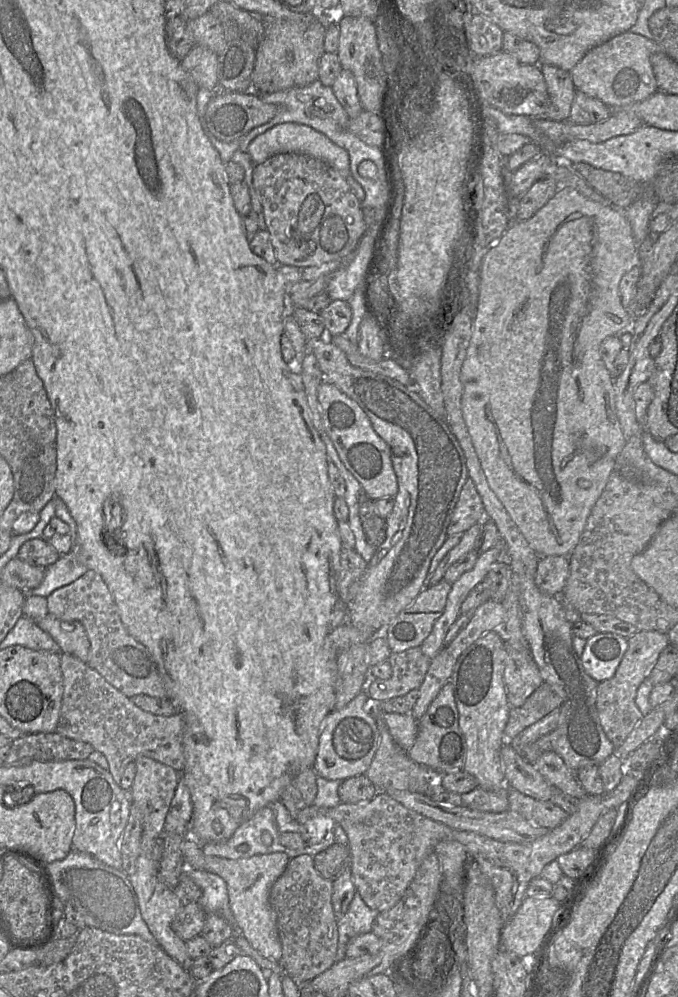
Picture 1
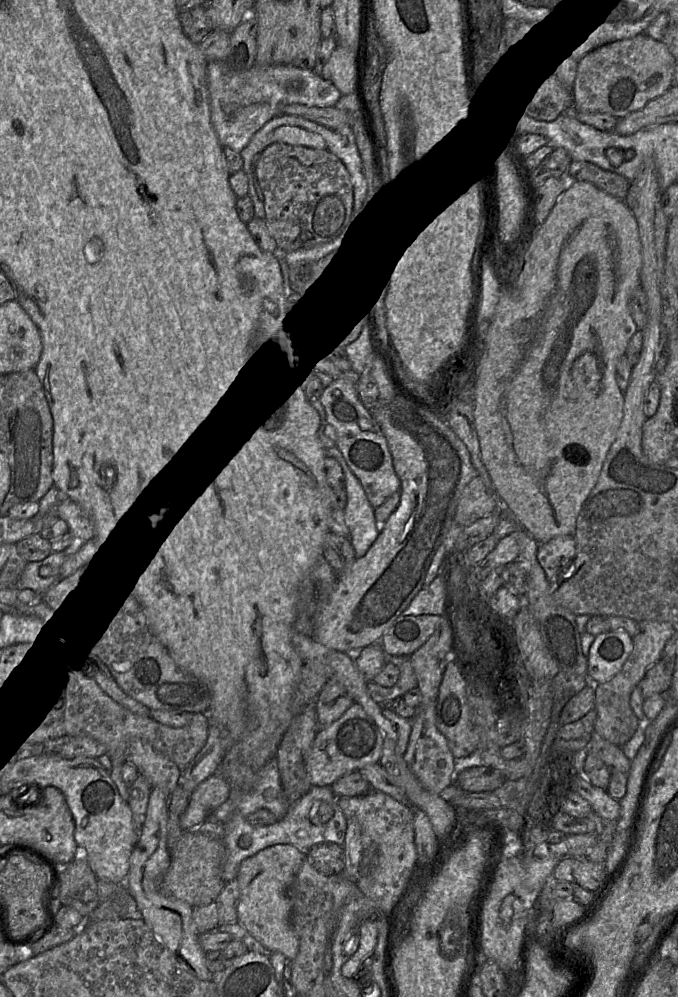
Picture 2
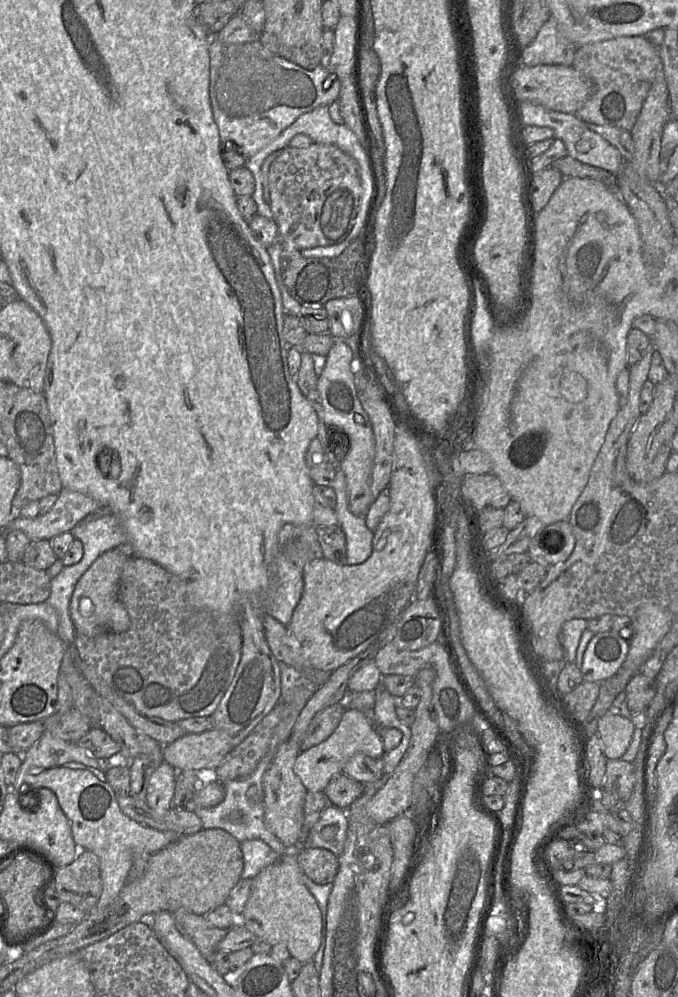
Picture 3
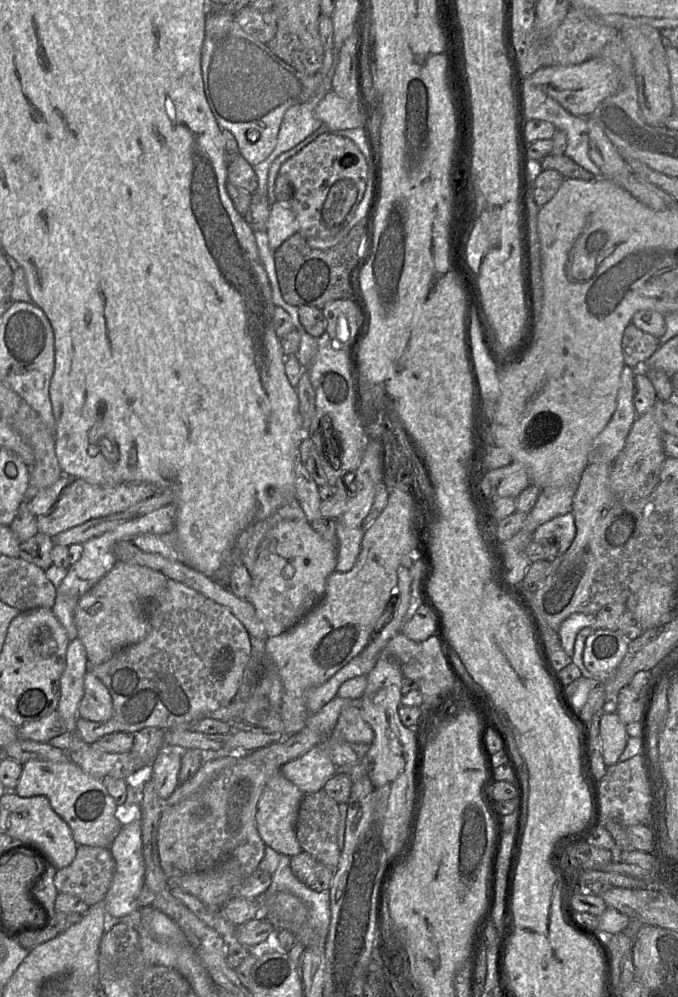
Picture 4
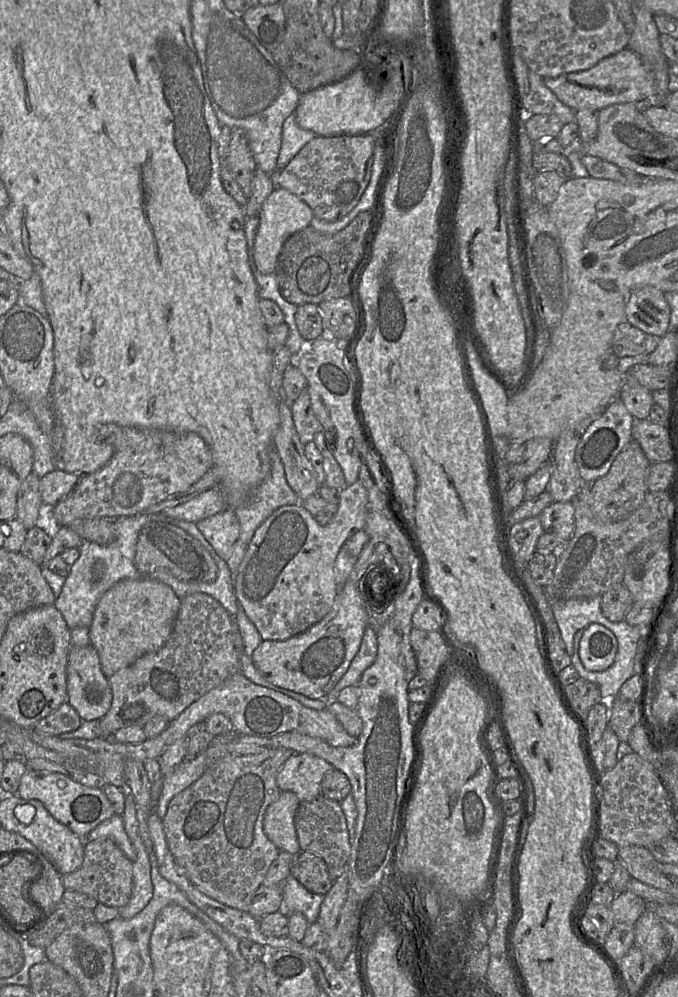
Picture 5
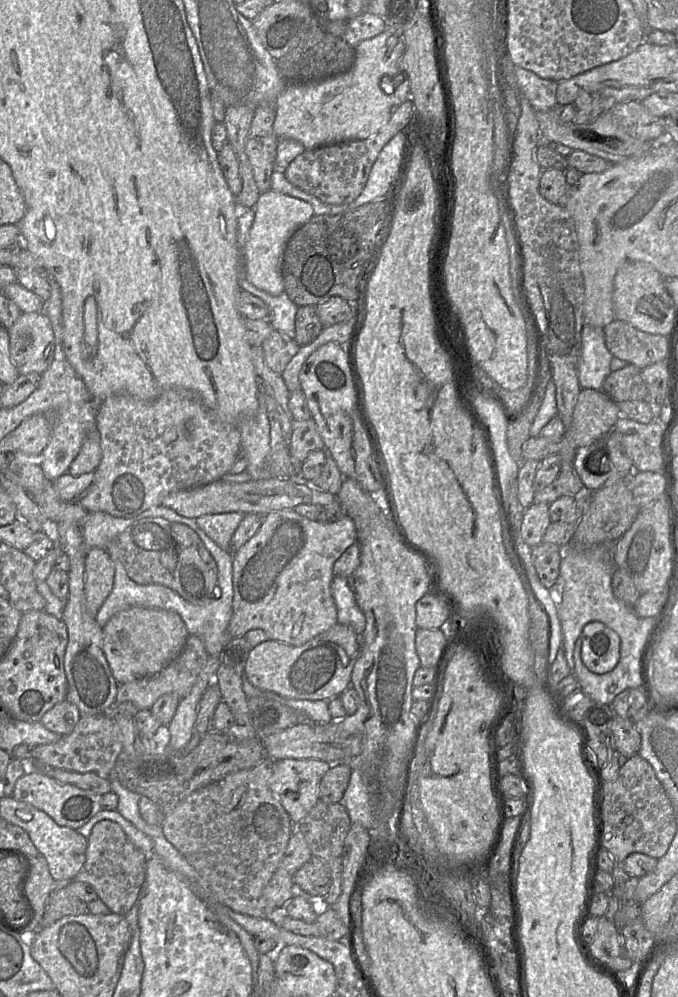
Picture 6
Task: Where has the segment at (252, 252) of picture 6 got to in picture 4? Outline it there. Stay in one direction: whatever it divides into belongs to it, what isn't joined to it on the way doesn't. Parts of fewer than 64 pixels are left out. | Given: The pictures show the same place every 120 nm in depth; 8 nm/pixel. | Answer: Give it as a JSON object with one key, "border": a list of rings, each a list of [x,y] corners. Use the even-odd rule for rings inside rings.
{"border":[[[278,201],[270,205],[266,232],[272,252],[298,230],[296,217],[290,209],[283,207]]]}

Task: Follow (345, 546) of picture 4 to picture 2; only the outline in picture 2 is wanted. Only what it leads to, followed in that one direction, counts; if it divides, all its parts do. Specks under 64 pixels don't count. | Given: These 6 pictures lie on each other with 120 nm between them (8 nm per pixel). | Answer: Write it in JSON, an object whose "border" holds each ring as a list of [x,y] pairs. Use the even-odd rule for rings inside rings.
{"border":[[[337,447],[326,449],[326,456],[338,461],[345,475],[347,504],[344,509],[345,523],[350,531],[350,541],[354,547],[356,559],[365,556],[378,538],[383,525],[378,524],[375,514],[360,481],[348,467]]]}

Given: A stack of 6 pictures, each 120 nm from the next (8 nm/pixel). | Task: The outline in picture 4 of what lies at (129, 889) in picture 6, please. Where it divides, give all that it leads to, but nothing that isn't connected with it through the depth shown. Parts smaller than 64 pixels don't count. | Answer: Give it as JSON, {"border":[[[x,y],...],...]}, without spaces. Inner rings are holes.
{"border":[[[78,845],[73,862],[57,870],[54,885],[58,892],[78,897],[89,906],[105,899],[115,872],[115,860],[108,848]]]}

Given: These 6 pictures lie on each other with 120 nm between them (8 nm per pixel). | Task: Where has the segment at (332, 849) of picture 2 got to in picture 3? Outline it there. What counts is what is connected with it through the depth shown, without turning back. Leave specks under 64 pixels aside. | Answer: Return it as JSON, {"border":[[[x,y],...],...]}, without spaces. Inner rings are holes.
{"border":[[[302,845],[296,854],[303,873],[316,884],[333,882],[338,871],[338,856],[325,848]]]}

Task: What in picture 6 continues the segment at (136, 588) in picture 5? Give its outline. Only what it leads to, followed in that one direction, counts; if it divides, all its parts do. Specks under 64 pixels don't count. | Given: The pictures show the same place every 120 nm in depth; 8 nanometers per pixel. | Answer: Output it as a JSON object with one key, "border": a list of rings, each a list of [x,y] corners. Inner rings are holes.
{"border":[[[141,606],[122,610],[102,627],[102,649],[118,684],[149,677],[163,670],[182,652],[189,633],[175,612]]]}

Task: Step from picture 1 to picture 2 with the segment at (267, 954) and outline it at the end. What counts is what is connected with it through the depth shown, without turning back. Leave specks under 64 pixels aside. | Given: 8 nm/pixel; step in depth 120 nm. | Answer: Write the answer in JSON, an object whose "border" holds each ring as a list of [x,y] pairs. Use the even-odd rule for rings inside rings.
{"border":[[[288,844],[275,845],[246,858],[240,864],[236,880],[239,885],[237,903],[237,923],[270,952],[283,954],[288,961],[293,960],[299,949],[299,939],[291,924],[291,900],[289,888],[303,863],[305,853]]]}

